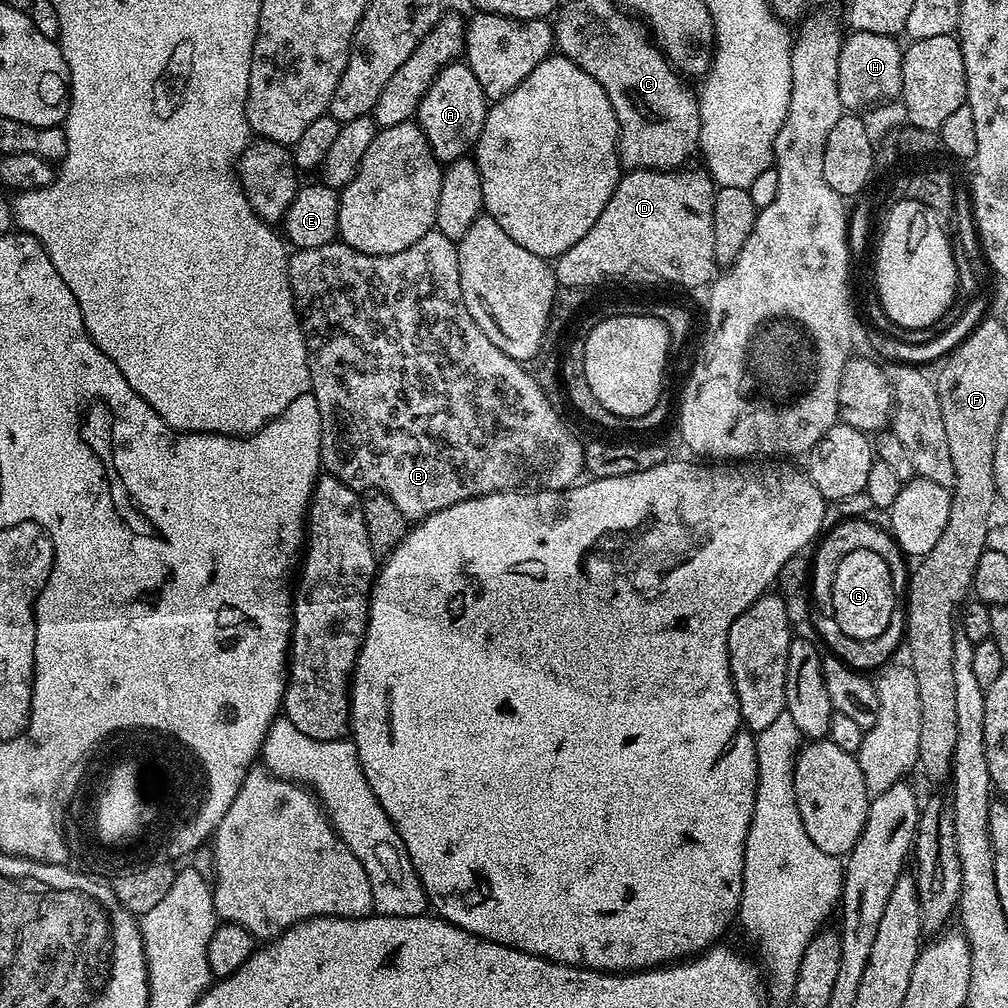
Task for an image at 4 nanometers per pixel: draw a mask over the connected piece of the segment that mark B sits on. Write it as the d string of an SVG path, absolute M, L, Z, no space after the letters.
M440 231L427 232L414 242L414 246L398 254L362 254L343 242L331 242L314 249L301 248L289 255L288 277L296 303L296 315L304 328L304 339L308 341L308 365L312 379L310 392L316 397L322 414L320 462L327 475L338 478L358 494L368 494L373 490L386 494L390 502L394 502L394 506L398 506L404 517L412 522L419 522L438 510L446 510L470 498L520 489L558 492L573 487L581 479L585 471L584 444L576 441L575 434L564 425L563 418L556 413L555 406L540 389L539 382L524 369L527 367L521 361L502 354L502 350L498 350L498 346L482 334L478 322L474 322L470 310L466 310L464 305L456 244Z

